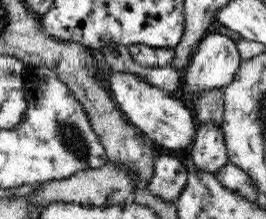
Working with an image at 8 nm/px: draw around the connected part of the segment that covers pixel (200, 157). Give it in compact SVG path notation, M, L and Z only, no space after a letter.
M200 122L193 142L192 161L202 172L214 175L229 163L224 134L217 125Z

